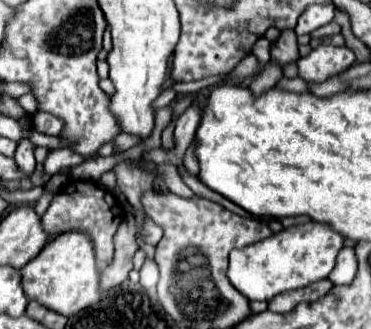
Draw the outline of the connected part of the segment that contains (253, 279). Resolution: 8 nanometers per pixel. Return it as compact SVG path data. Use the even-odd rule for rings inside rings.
M308 222L308 224L284 228L282 232L262 242L256 242L242 250L232 250L228 280L248 300L268 302L270 298L282 292L298 290L312 282L328 278L328 274L336 266L336 256L342 250L342 246L344 246L344 238L326 224Z

